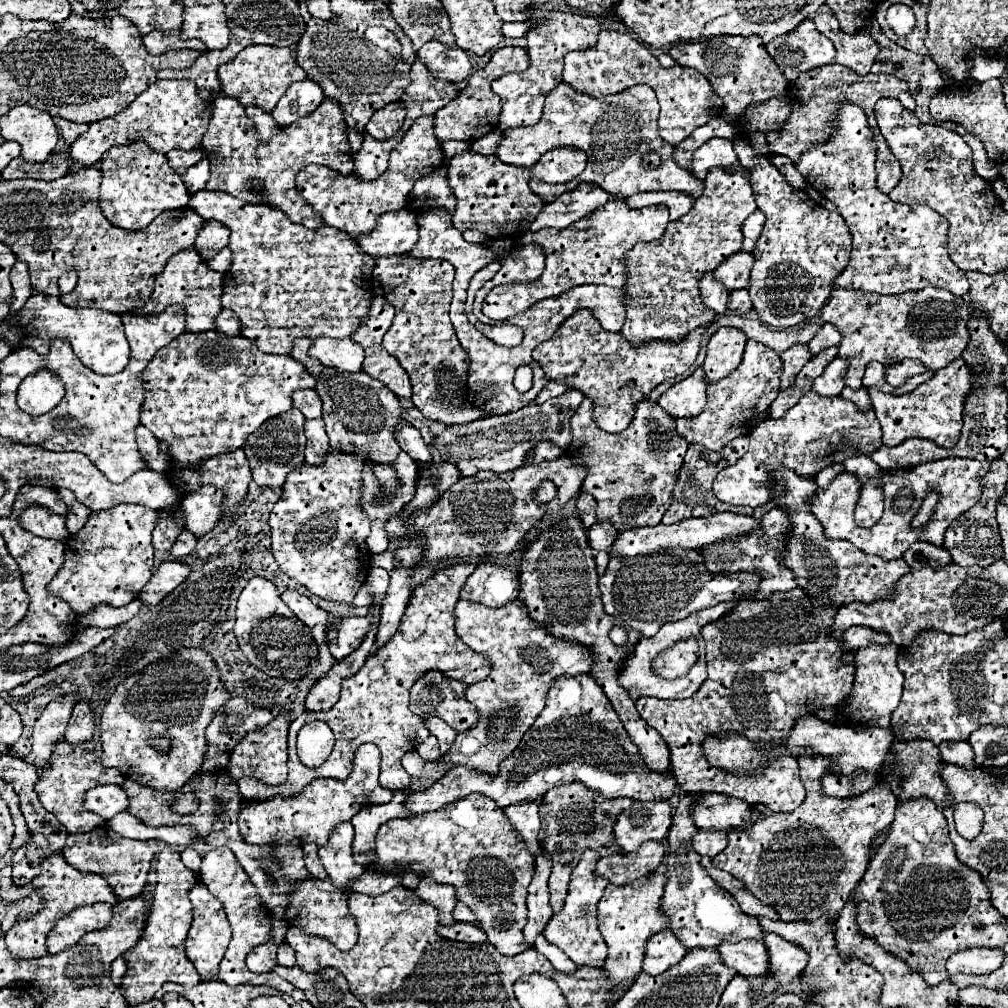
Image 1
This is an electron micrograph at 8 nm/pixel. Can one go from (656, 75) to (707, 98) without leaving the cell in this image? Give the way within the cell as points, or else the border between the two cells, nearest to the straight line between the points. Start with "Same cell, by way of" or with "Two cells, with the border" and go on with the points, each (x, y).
Same cell, by way of (677, 99)

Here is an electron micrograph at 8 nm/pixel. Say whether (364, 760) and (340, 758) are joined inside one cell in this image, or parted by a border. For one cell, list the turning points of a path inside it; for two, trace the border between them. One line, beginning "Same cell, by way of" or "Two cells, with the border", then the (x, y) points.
Two cells, with the border (322, 779), (347, 780), (353, 772), (355, 751), (362, 744), (372, 743), (376, 744), (381, 752), (381, 763), (379, 765), (380, 783)

